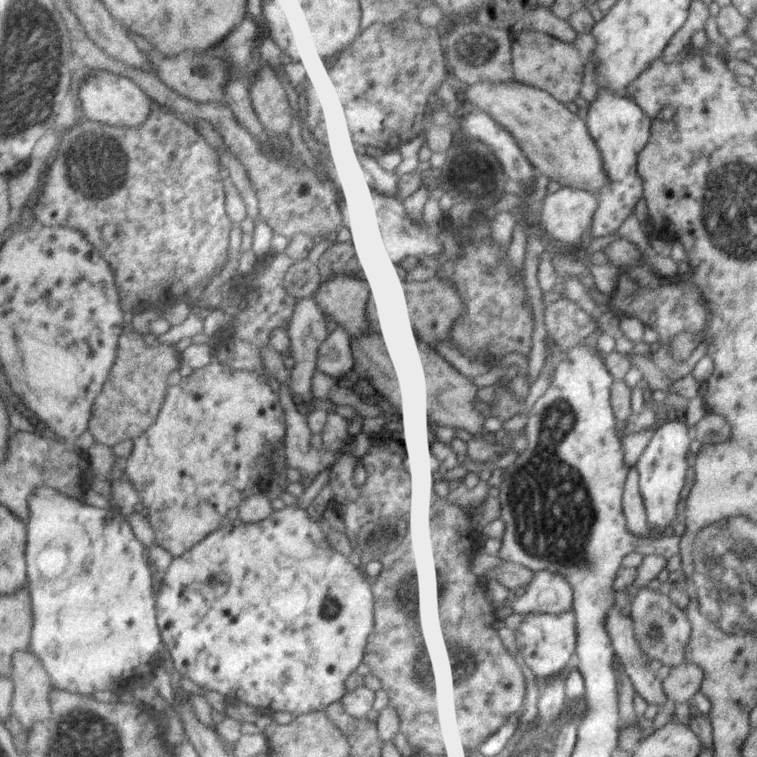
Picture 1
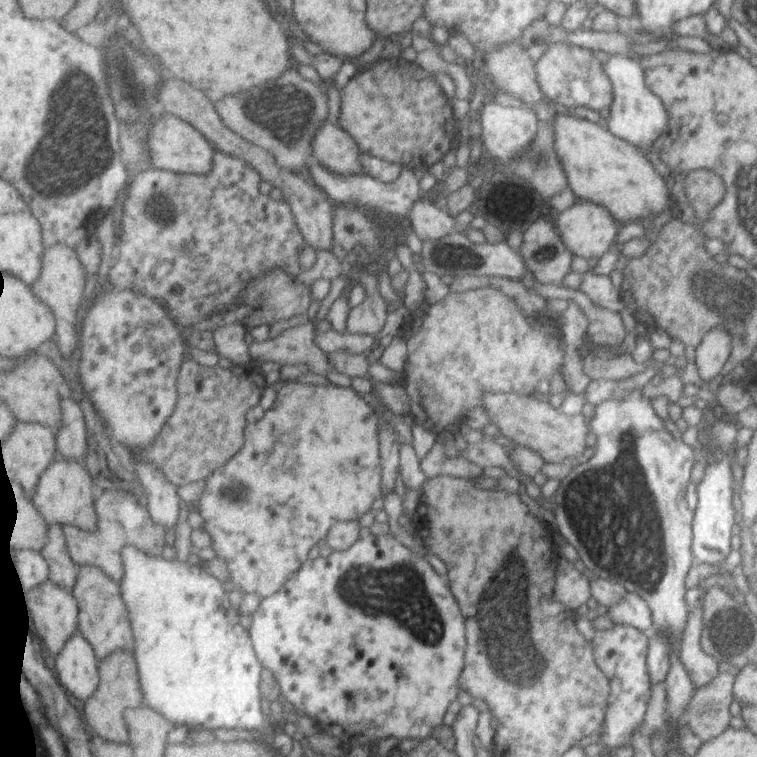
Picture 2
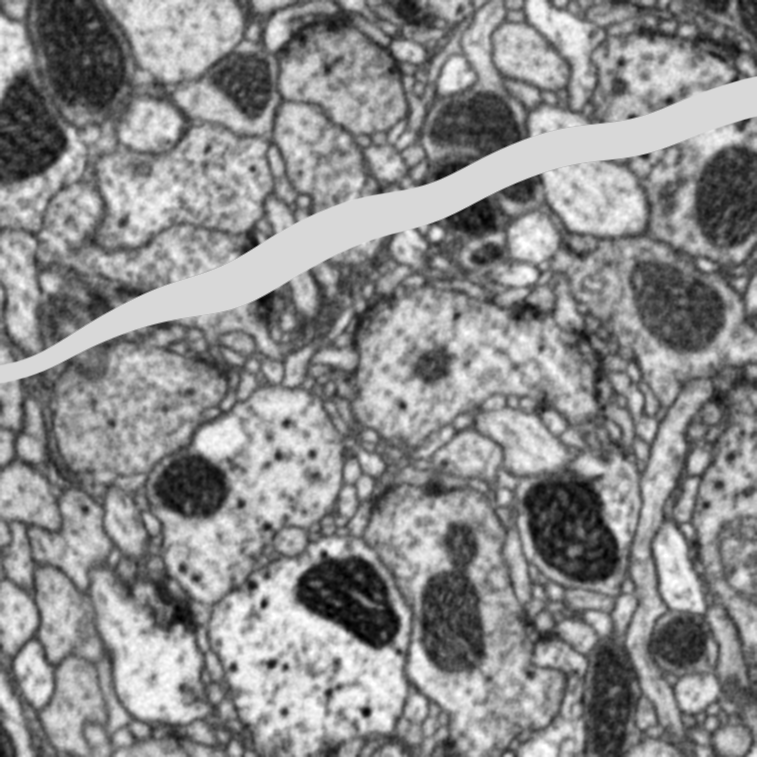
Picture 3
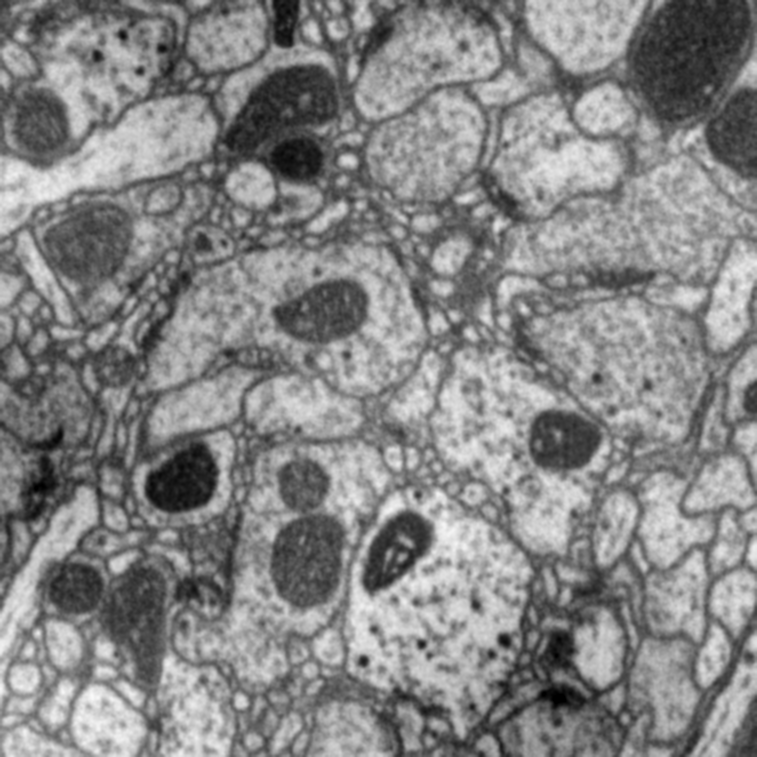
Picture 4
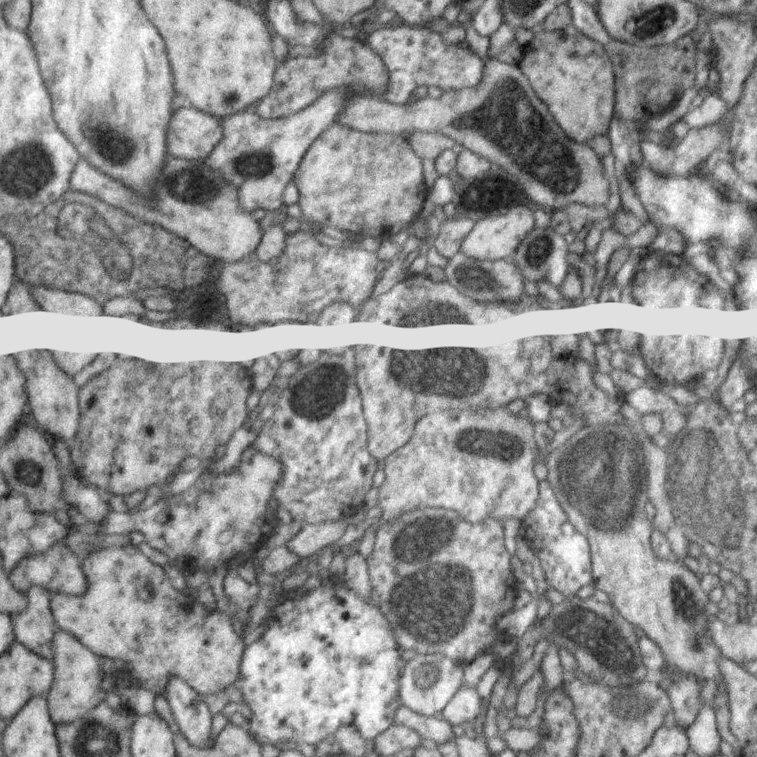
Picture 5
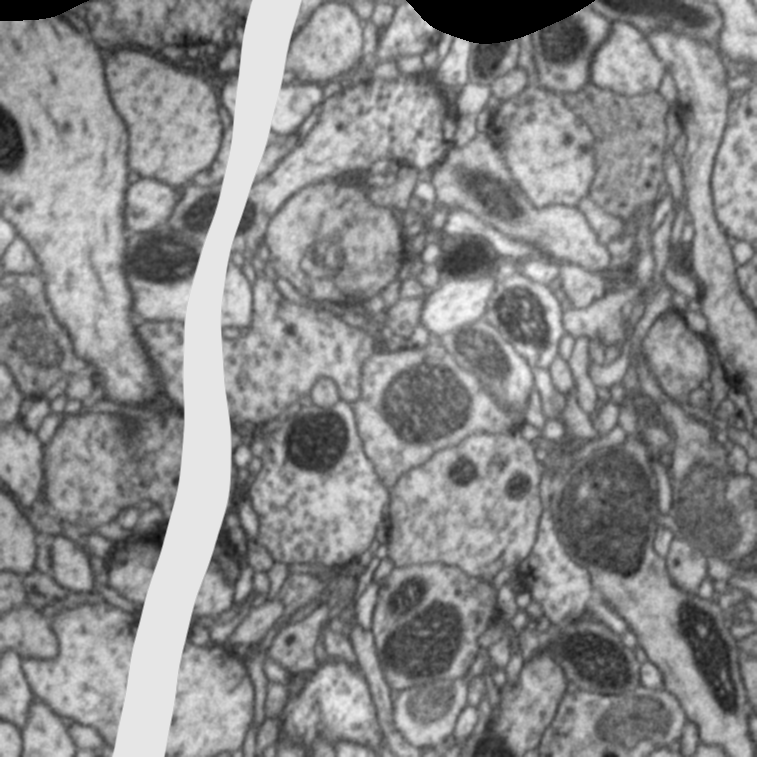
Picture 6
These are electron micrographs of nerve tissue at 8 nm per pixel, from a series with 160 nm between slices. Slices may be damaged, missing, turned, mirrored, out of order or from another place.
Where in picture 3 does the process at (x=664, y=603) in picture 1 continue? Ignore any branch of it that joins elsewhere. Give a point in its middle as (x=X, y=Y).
(x=681, y=644)

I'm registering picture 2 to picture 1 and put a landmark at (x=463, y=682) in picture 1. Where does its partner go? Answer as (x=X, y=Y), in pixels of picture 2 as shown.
(x=543, y=693)

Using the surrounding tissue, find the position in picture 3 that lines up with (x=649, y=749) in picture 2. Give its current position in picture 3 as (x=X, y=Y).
(x=593, y=747)

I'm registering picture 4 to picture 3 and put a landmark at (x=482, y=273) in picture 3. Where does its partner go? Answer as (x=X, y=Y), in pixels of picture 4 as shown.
(x=290, y=214)

